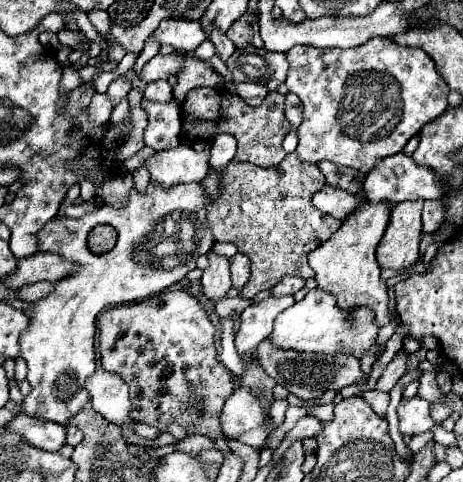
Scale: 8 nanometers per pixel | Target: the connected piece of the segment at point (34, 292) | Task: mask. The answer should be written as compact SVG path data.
M44 281L44 283L34 283L34 285L26 285L26 287L22 287L22 289L18 289L16 291L16 297L20 299L20 301L36 301L36 299L40 299L42 295L46 295L48 291L52 289L52 285L48 283L48 281Z

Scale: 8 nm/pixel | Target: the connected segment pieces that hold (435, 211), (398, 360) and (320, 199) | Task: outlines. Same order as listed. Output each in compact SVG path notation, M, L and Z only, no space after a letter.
M424 201L424 211L422 211L422 223L426 233L434 233L444 221L444 205L442 201Z
M408 353L404 355L396 355L394 361L382 371L380 379L376 381L376 389L378 391L384 391L384 393L390 393L390 389L398 383L398 379L406 373L406 361L408 361Z
M324 185L314 197L312 203L316 209L320 209L322 213L328 213L336 219L346 219L358 205L360 199L356 195L350 195L338 187L332 185Z

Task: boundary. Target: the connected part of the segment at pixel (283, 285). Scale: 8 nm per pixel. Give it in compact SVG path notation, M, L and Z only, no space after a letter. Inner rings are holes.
M284 277L274 289L272 295L274 297L284 297L284 295L294 295L296 291L300 291L304 287L304 279L302 277Z

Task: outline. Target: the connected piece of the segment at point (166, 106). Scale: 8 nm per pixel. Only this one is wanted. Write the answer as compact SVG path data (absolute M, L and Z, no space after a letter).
M172 99L172 103L152 103L142 101L142 109L148 113L148 127L144 131L144 141L154 151L164 151L180 145L182 131L182 107Z

